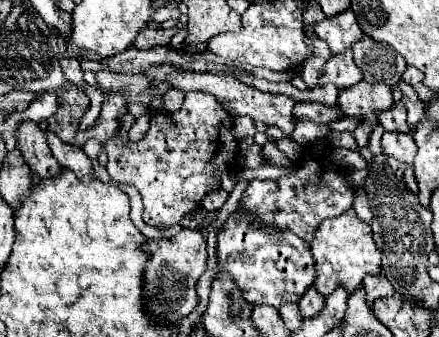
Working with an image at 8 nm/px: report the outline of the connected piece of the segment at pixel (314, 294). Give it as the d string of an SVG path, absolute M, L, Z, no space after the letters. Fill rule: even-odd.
M311 286L305 296L299 300L299 314L301 318L311 318L313 314L317 314L321 310L321 306L325 306L325 298L315 290L315 286Z

